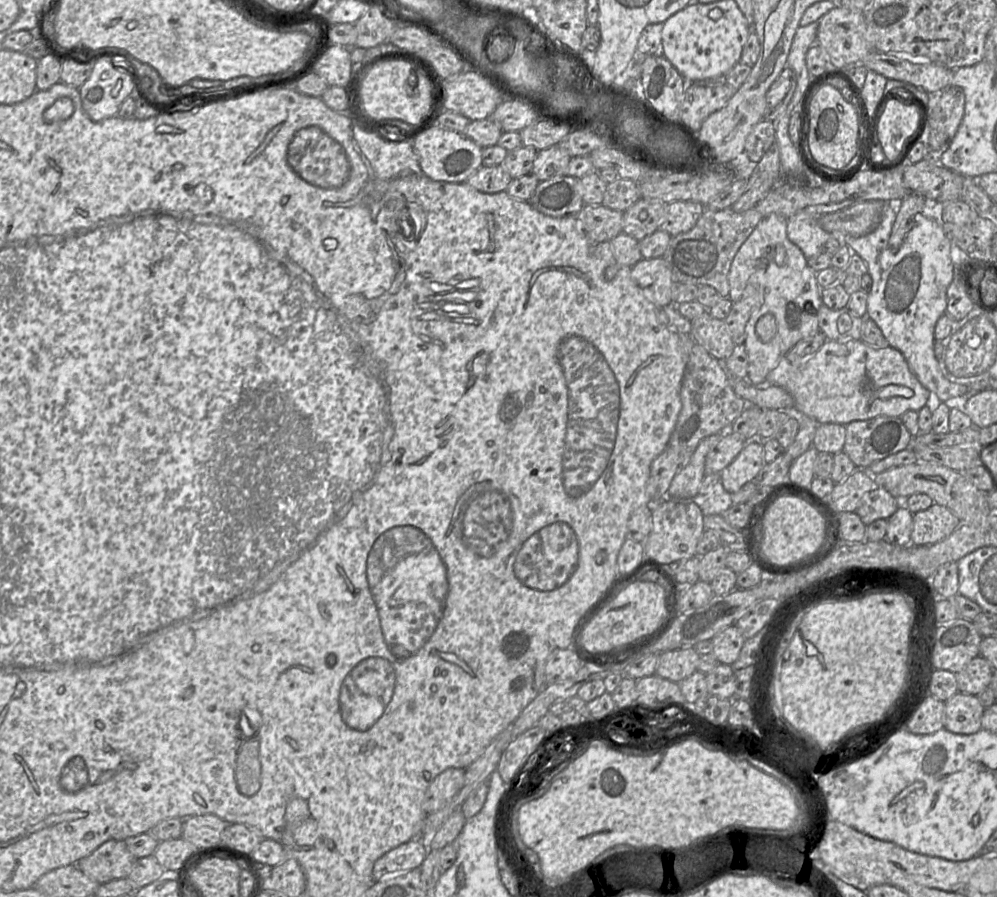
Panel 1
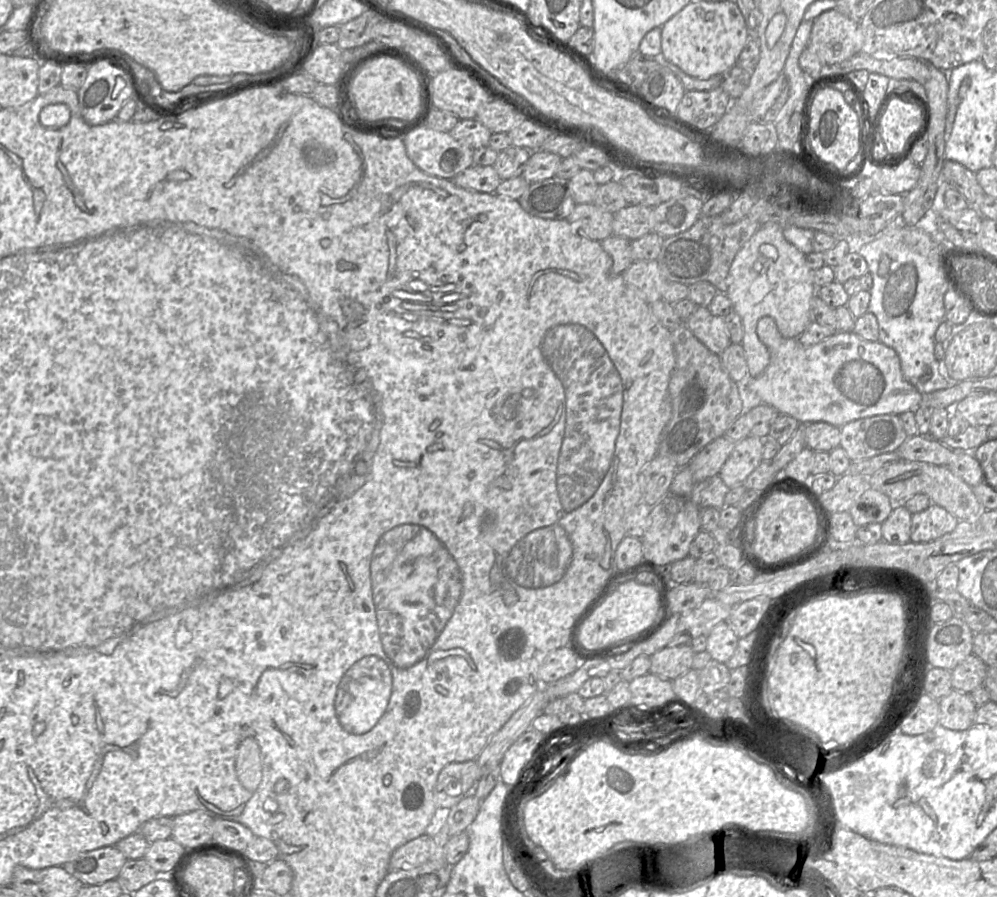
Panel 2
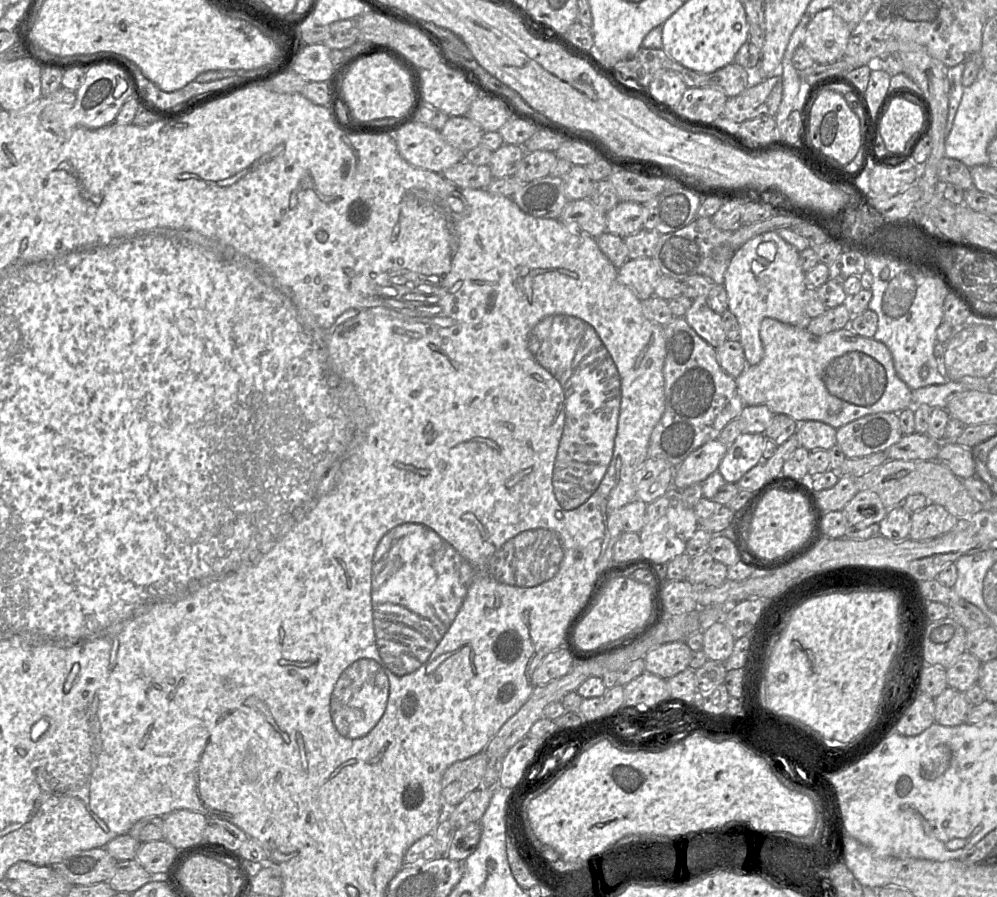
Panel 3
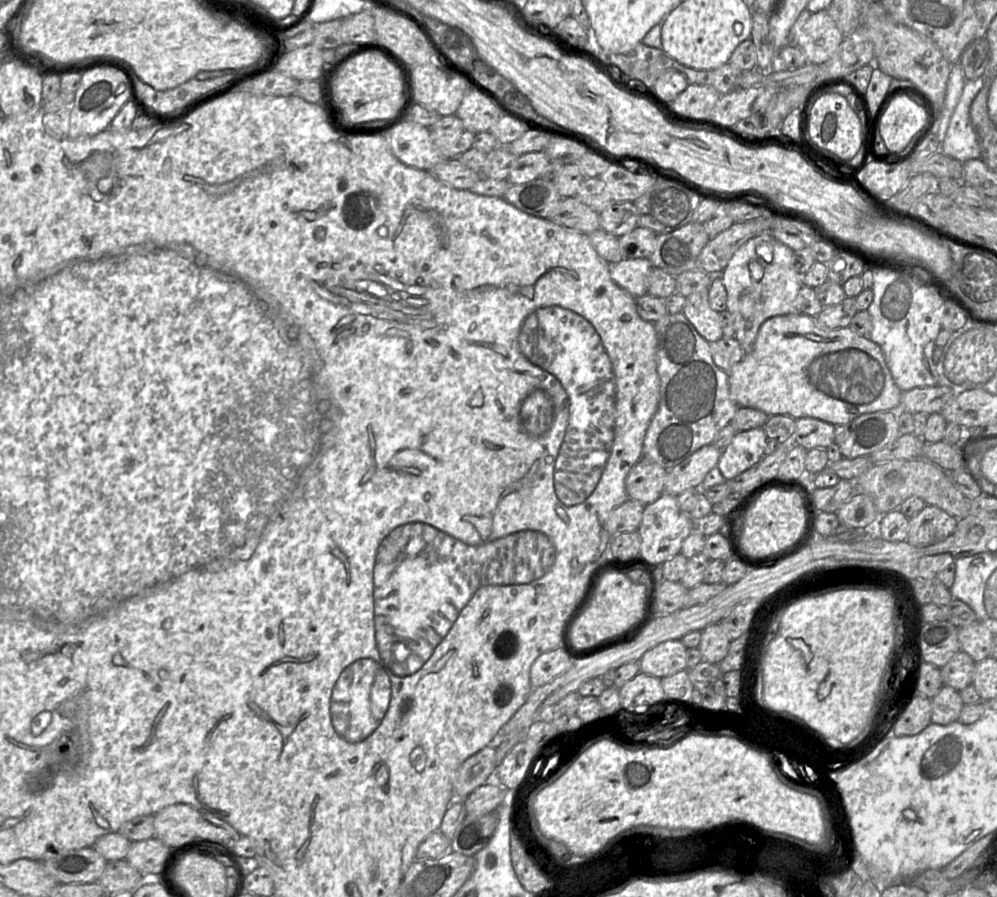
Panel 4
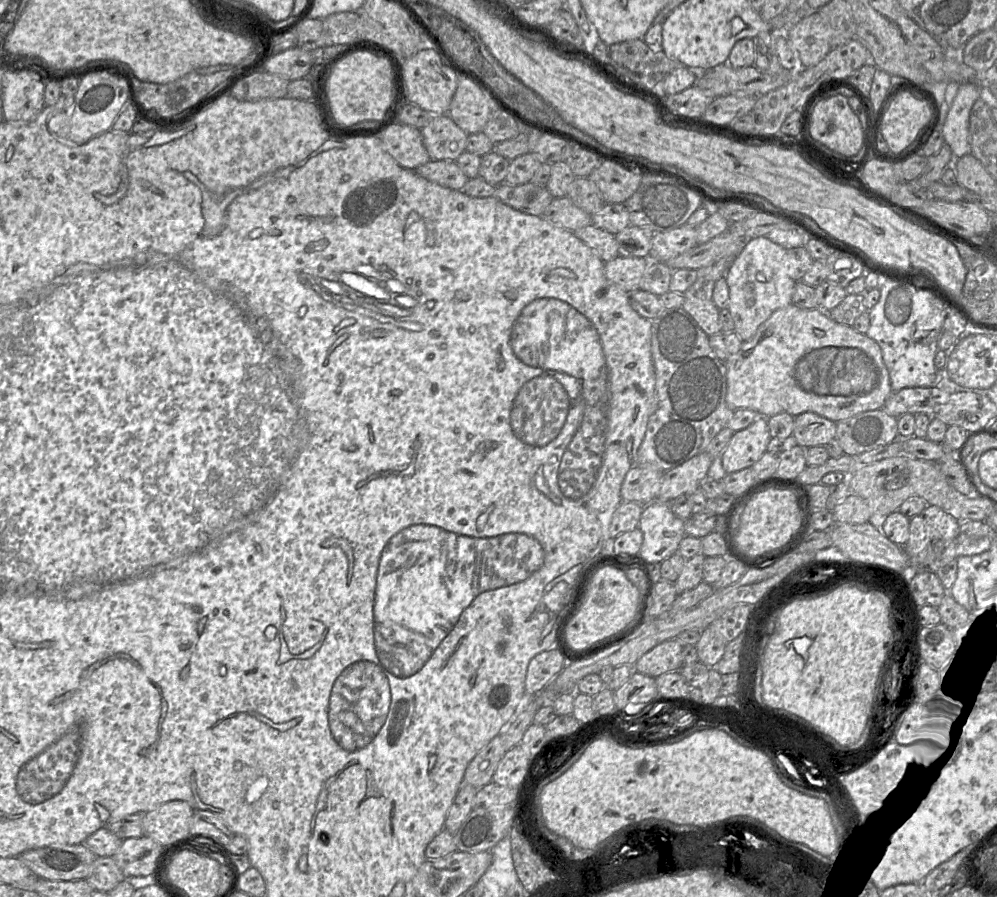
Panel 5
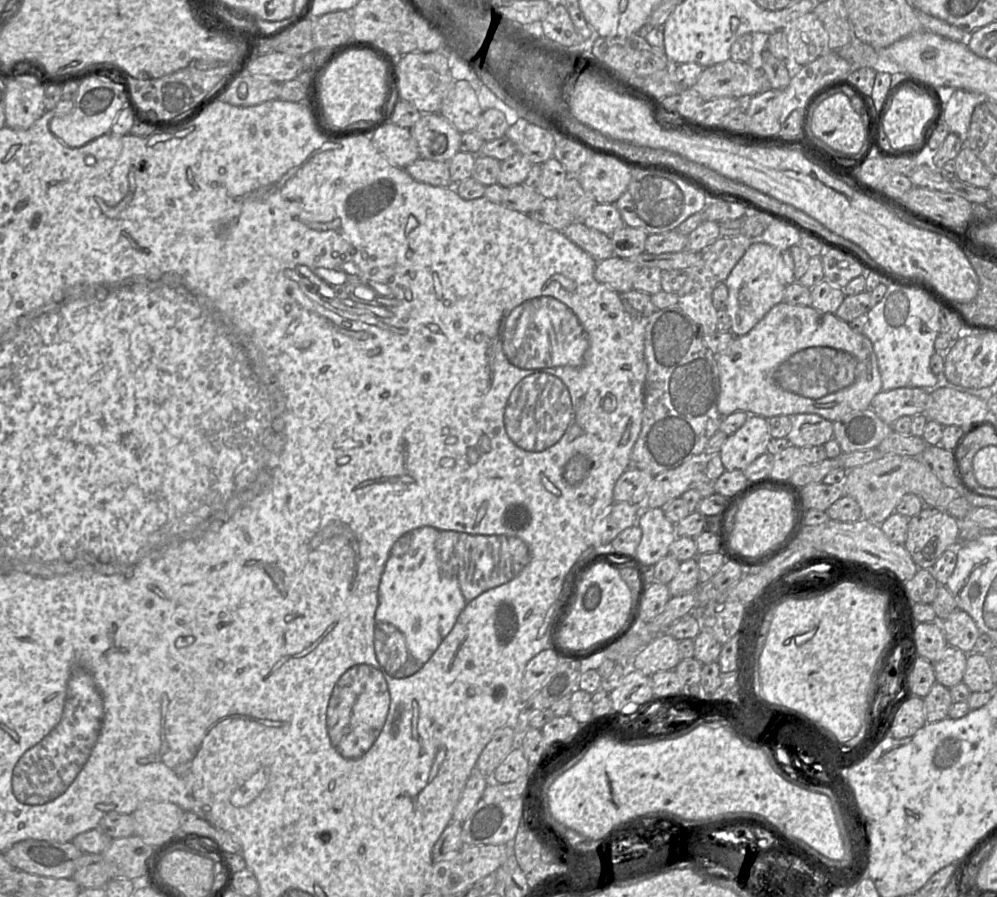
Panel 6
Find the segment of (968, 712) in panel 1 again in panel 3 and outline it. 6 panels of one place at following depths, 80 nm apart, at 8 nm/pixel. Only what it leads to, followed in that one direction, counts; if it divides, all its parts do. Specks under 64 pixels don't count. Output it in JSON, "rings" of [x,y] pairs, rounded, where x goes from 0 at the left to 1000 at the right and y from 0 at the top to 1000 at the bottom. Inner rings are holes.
{"rings":[[[950,766],[938,778],[938,805],[946,809],[964,808],[974,788],[968,771]]]}

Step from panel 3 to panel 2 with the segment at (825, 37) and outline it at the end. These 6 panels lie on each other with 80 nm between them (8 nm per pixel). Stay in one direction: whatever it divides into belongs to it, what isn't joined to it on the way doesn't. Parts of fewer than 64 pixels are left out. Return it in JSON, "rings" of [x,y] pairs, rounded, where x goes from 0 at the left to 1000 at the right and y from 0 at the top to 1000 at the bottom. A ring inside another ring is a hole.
{"rings":[[[839,9],[825,13],[815,23],[810,55],[817,59],[825,72],[837,72],[848,68],[865,54],[865,38],[862,23],[857,23]]]}

